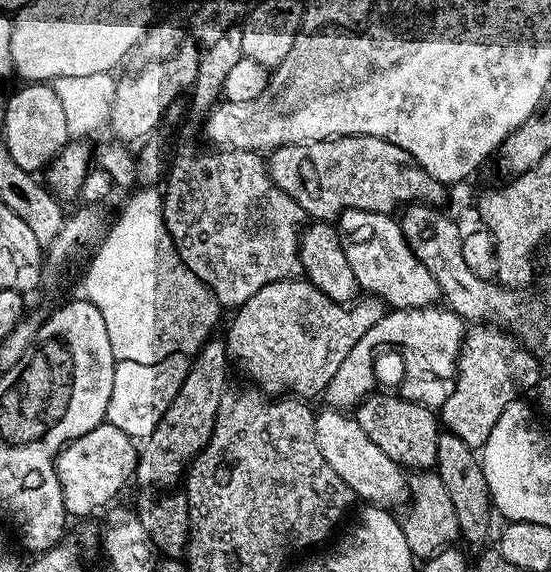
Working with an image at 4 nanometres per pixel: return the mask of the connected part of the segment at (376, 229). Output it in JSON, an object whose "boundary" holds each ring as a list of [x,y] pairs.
{"boundary":[[[347,209],[335,224],[343,243],[343,255],[347,255],[347,263],[351,271],[355,271],[358,286],[366,294],[380,297],[393,309],[423,309],[436,306],[442,300],[435,275],[431,275],[413,254],[400,224],[390,214]]]}

